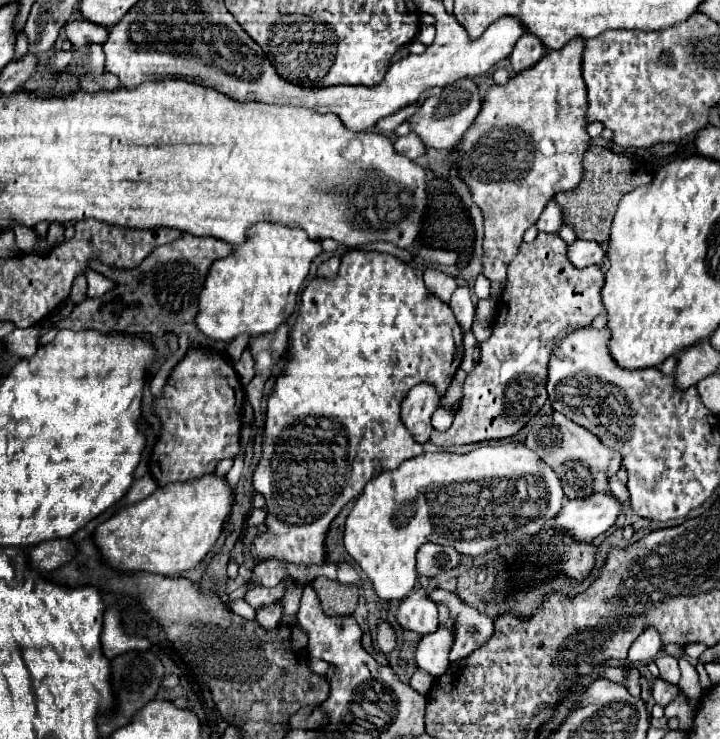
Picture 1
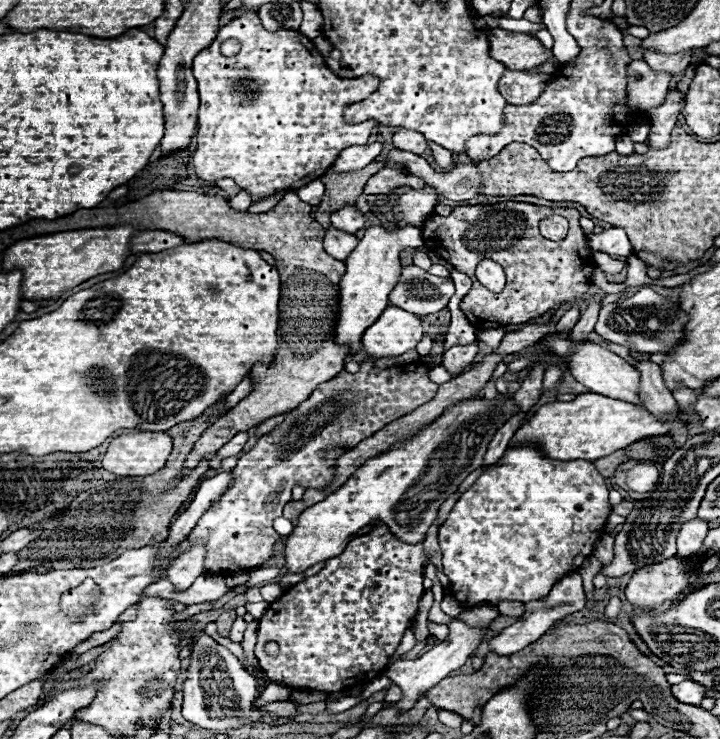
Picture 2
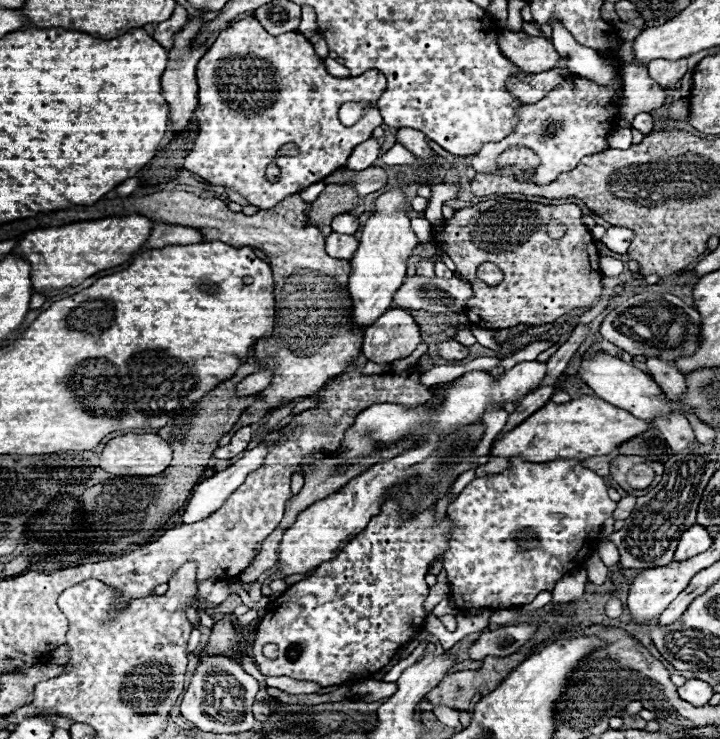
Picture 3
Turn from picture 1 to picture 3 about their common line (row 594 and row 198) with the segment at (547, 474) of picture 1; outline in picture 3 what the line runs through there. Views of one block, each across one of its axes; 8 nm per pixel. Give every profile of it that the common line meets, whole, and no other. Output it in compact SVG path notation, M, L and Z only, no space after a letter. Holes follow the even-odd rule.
M400 188L382 194L376 200L374 216L368 218L362 228L360 246L350 260L352 270L348 280L348 294L352 300L352 318L362 328L370 326L370 322L376 322L392 306L392 294L402 286L406 278L406 260L410 252L420 244L410 228L406 208L408 198Z

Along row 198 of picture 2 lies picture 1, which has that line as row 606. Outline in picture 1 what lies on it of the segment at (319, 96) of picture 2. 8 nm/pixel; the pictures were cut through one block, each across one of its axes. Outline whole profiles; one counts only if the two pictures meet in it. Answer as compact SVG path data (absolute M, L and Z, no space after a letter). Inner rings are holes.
M284 582L278 584L276 588L262 588L262 586L256 586L256 588L252 588L250 592L246 592L244 600L246 600L252 608L260 608L260 606L278 602L282 596L284 596Z

